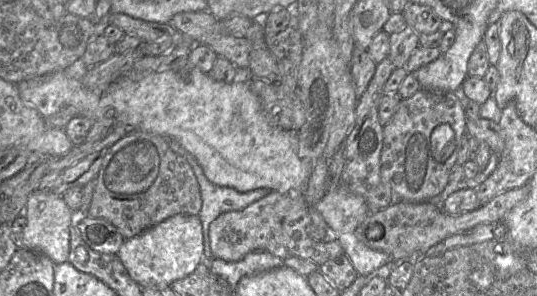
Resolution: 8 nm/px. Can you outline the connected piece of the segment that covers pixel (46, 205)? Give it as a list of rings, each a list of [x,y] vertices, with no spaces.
[[[35,190],[30,194],[25,208],[26,226],[21,246],[46,255],[54,264],[67,262],[70,252],[70,227],[73,211],[63,197],[52,191]]]

